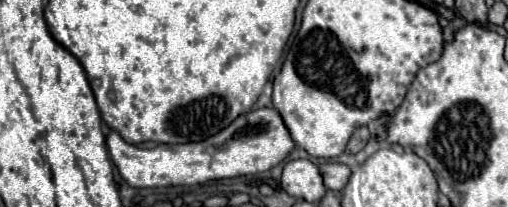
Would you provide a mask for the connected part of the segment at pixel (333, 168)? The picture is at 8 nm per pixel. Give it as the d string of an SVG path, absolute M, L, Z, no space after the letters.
M323 163L323 165L319 165L319 171L323 175L325 187L337 189L337 191L341 191L351 177L351 169L343 163Z

